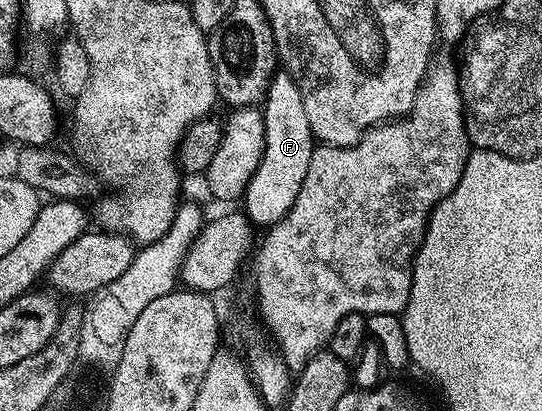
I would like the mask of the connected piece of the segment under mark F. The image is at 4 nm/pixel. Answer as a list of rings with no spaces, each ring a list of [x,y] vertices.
[[[285,71],[275,72],[271,77],[266,100],[261,102],[260,108],[264,119],[264,155],[260,159],[260,167],[256,167],[256,175],[252,175],[246,188],[244,212],[250,218],[251,226],[269,227],[285,215],[292,203],[296,203],[304,175],[308,175],[308,163],[312,163],[316,142],[312,127],[308,127],[308,114],[304,112],[304,99],[300,99],[300,87],[296,87]]]

